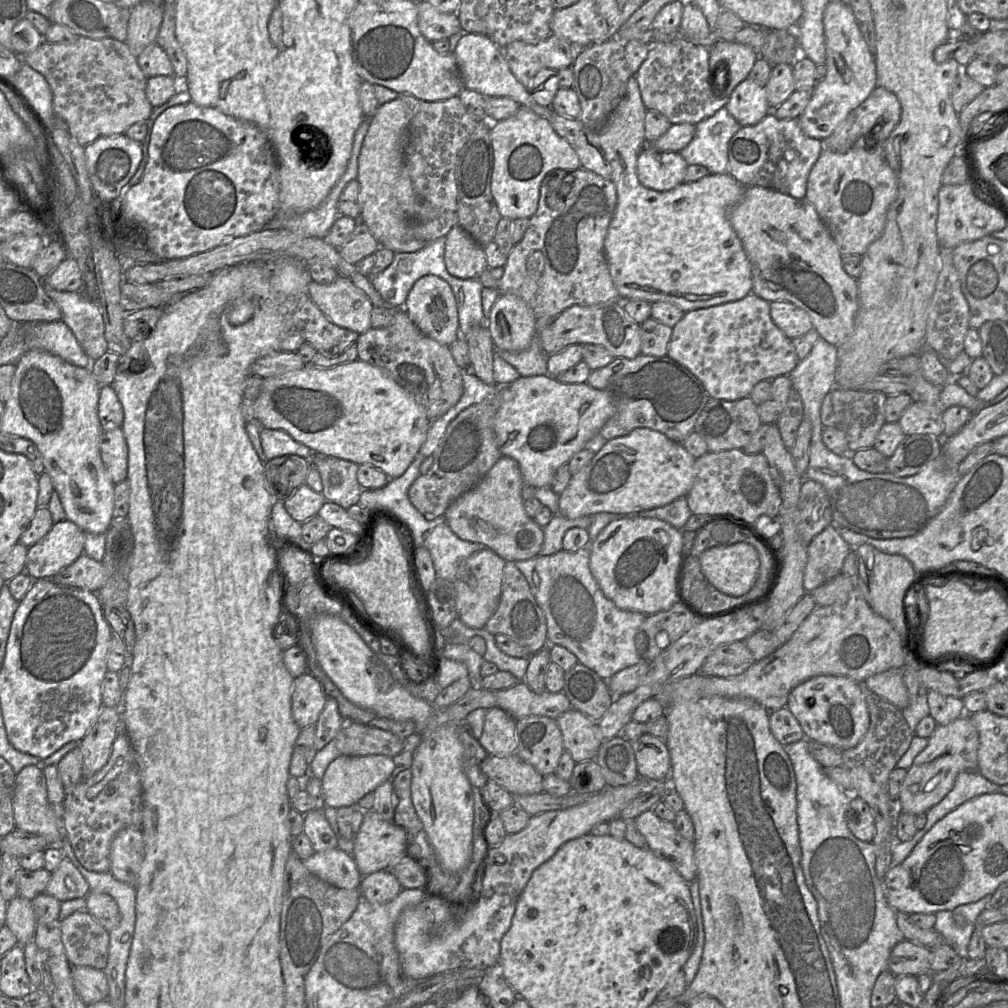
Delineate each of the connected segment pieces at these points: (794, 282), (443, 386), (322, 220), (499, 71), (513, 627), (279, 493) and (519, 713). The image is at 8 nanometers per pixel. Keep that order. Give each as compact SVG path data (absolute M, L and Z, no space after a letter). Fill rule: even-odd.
M759 186L745 187L741 201L731 210L730 223L740 239L752 268L752 294L768 303L790 302L804 310L814 329L838 347L851 335L858 310L858 282L842 267L838 246L814 206L804 199Z
M397 308L392 322L384 328L371 327L356 340L358 359L379 367L405 389L421 405L428 418L434 421L455 406L463 395L463 369L455 362L449 346L445 346L423 334L409 318L404 308Z
M365 116L364 121L357 129L347 168L327 197L317 207L304 213L292 216L277 215L267 226L277 226L303 237L325 239L340 215L337 204L342 191L351 180L356 179L358 176L358 159L364 138L370 126L370 117Z
M463 33L453 52L465 88L474 90L486 97L507 97L516 101L521 107L535 114L550 118L554 113L551 107L542 107L535 103L528 90L514 77L500 48L490 37L484 34Z
M506 561L503 571L500 602L494 614L487 621L484 629L492 635L504 634L509 636L527 649L530 655L534 655L548 645L544 613L531 593L525 576L516 567L515 561Z
M284 455L268 460L265 477L274 500L285 502L306 483L312 461L298 455Z
M525 682L493 691L497 705L515 719L528 716L546 716L556 719L562 713L572 709L571 703L563 692L533 692Z

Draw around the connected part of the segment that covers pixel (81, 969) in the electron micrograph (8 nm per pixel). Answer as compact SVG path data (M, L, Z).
M73 966L75 989L86 1005L108 1000L109 986L103 970L86 966Z

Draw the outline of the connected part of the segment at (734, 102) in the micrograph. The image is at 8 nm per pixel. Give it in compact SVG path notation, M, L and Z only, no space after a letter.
M749 78L734 89L725 107L741 127L756 125L771 112L766 88Z

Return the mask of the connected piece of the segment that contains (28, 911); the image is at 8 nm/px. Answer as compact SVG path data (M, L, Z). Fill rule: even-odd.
M17 895L8 902L5 925L17 939L17 945L24 947L31 940L35 940L36 916L32 900Z

